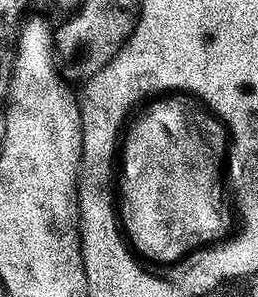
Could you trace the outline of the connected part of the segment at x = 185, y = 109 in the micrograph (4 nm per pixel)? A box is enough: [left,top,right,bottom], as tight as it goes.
[117,96,233,263]

